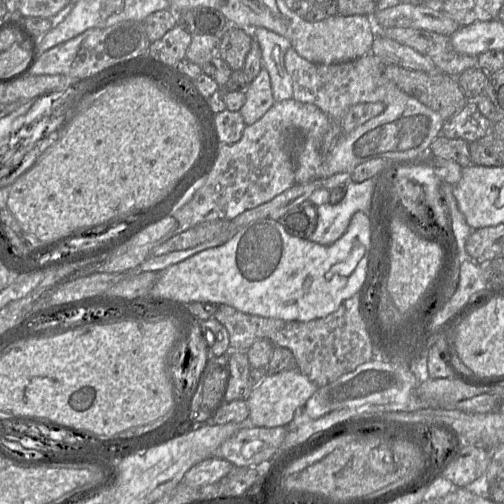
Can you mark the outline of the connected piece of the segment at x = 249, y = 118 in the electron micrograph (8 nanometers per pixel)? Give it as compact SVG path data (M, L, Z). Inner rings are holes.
M262 67L258 76L248 84L245 103L239 111L245 125L258 121L274 103L269 74L266 68Z

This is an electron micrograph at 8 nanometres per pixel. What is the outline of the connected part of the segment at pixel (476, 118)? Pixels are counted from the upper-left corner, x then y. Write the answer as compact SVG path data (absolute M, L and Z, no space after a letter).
M469 101L459 113L444 121L441 135L471 143L489 134L491 125L477 105Z

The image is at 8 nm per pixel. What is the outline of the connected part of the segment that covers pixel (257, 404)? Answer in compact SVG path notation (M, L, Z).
M297 368L275 375L267 375L251 390L246 400L249 408L248 424L246 425L266 428L287 425L294 418L296 411L305 405L317 389L318 386Z

